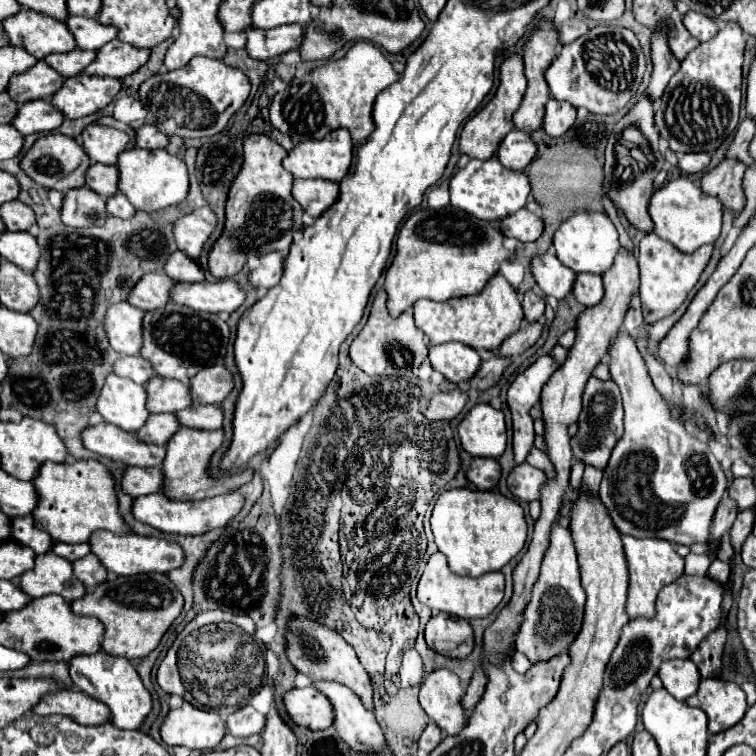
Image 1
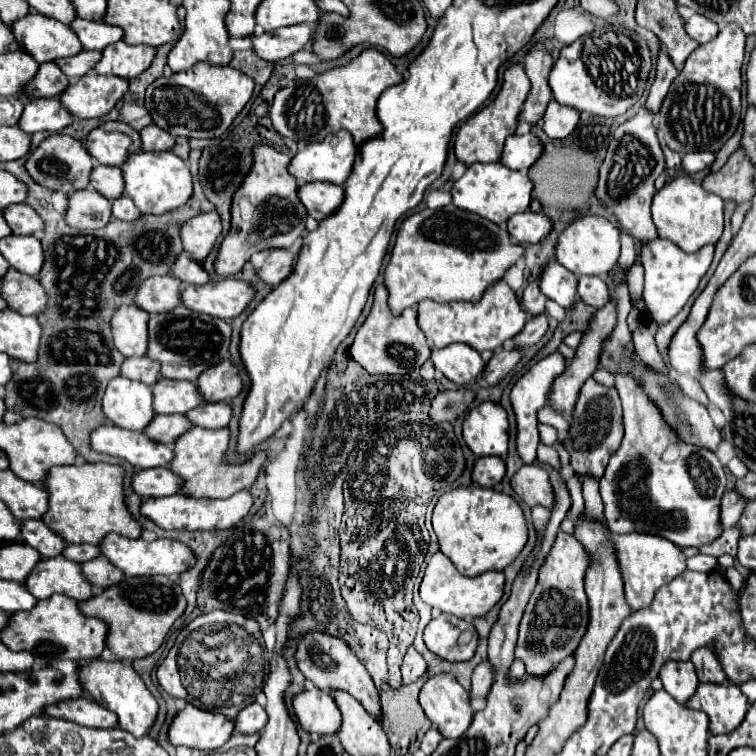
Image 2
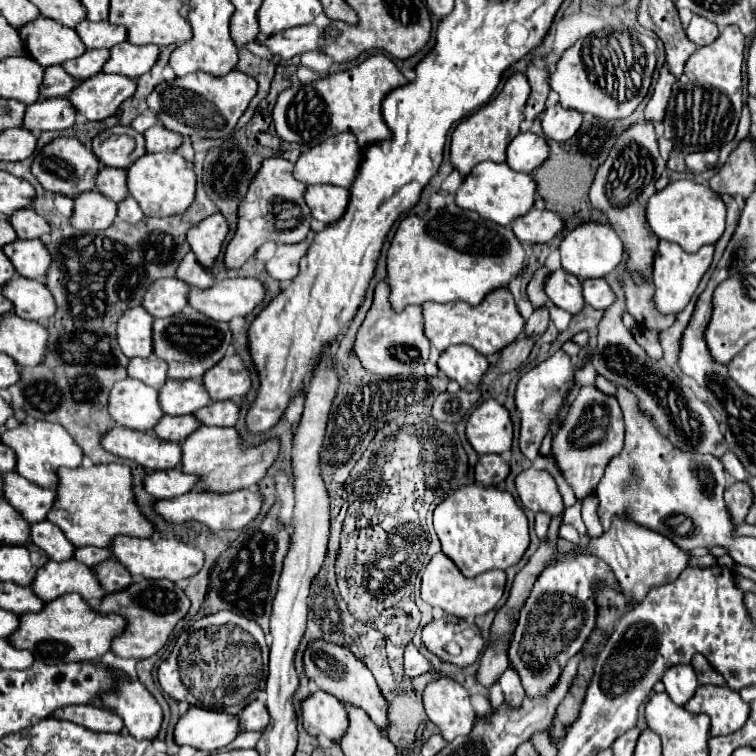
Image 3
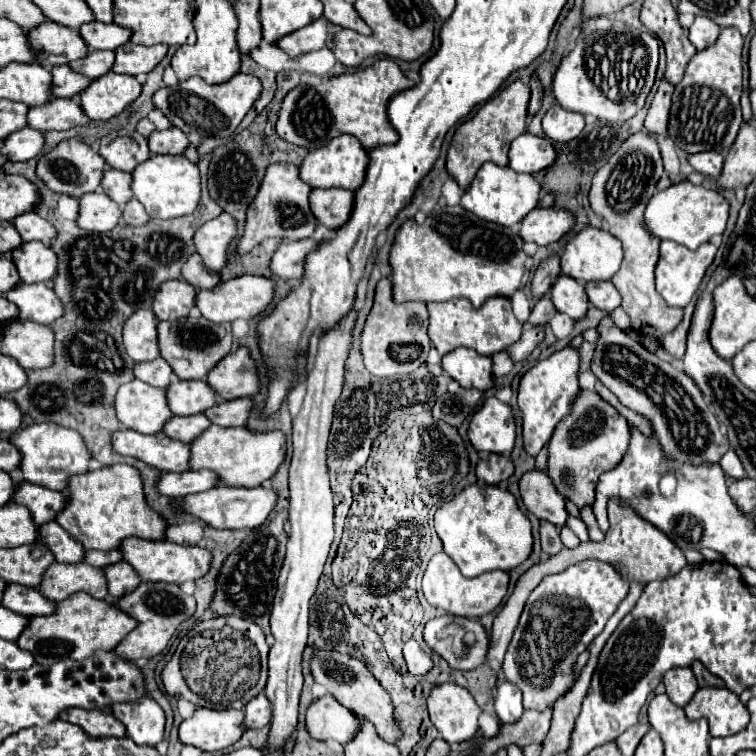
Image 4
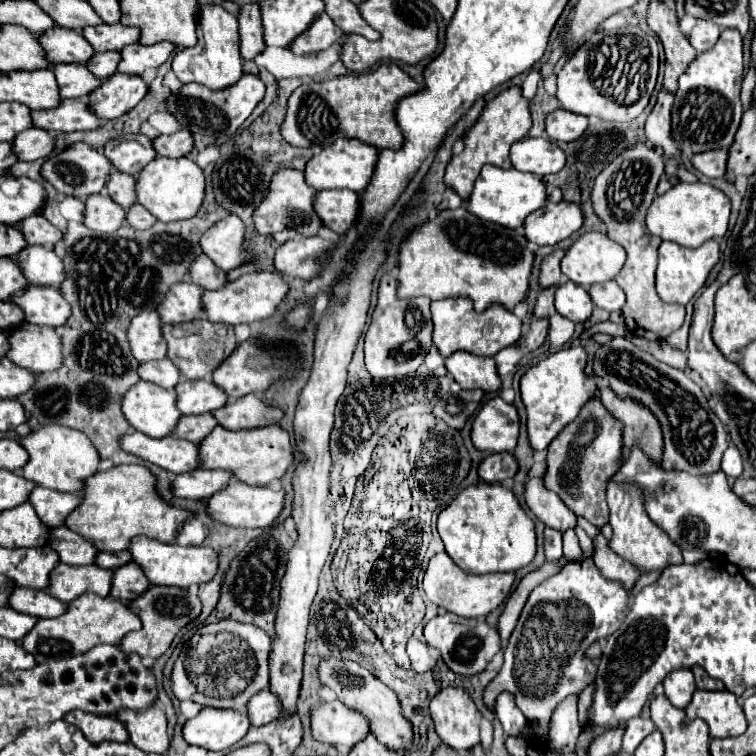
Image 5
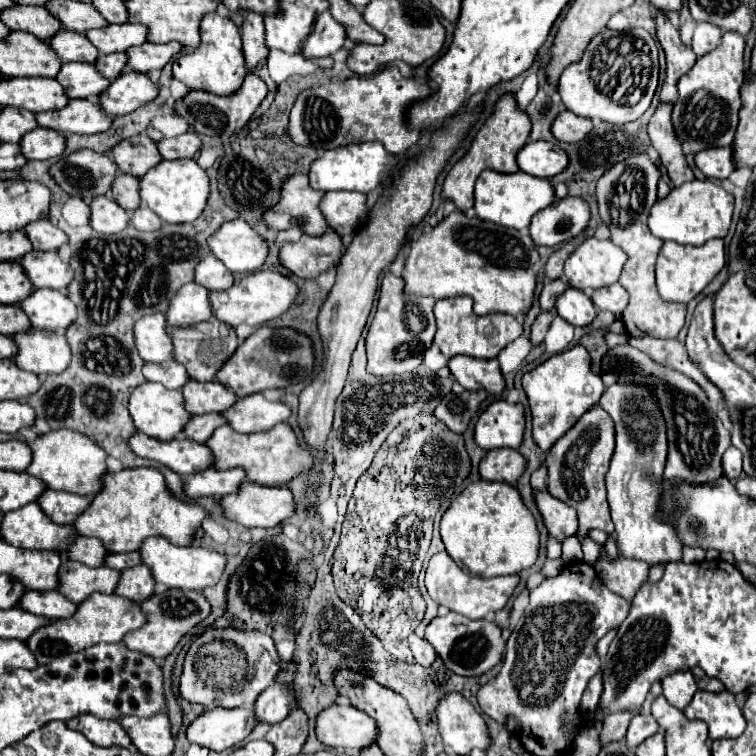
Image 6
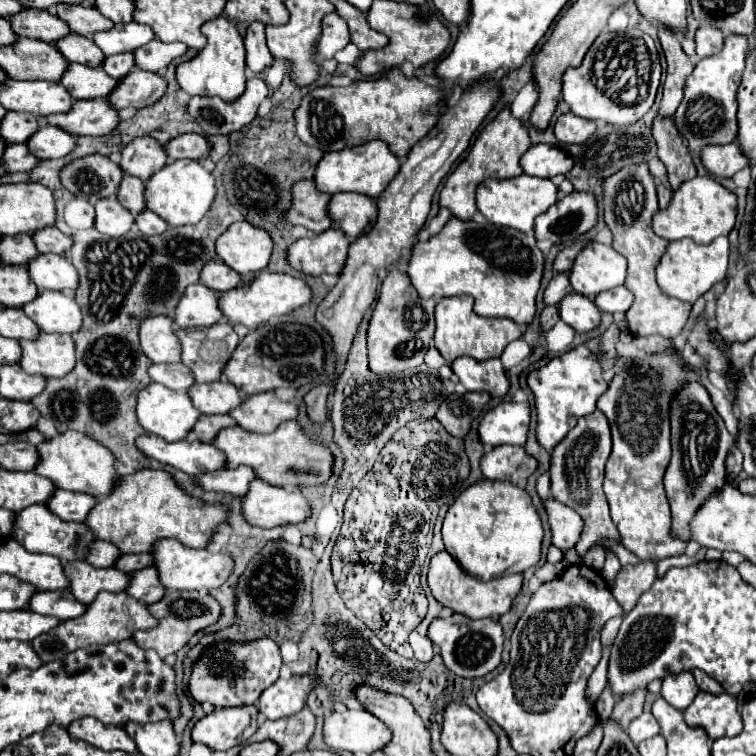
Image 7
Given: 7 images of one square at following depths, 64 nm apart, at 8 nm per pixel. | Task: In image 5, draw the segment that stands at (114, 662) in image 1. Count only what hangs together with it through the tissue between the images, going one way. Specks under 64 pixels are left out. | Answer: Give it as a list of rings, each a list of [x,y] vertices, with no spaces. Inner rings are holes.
[[[150,706],[142,712],[132,712],[132,710],[120,710],[116,720],[124,724],[124,728],[130,734],[130,742],[148,752],[148,754],[166,754],[170,748],[170,738],[168,738],[168,722],[166,714],[158,710],[156,706]]]

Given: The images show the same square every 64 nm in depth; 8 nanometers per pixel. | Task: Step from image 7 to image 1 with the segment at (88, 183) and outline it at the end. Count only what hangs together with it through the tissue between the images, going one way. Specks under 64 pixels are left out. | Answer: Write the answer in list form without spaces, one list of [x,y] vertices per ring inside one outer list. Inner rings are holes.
[[[48,134],[44,138],[38,138],[36,144],[24,154],[20,168],[40,186],[48,190],[70,190],[84,186],[86,170],[90,168],[90,158],[84,152],[84,148],[70,136],[64,134]]]

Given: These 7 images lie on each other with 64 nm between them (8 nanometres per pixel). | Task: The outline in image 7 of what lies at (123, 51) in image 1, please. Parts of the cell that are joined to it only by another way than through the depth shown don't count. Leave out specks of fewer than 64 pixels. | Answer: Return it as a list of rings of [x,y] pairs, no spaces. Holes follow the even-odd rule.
[[[154,38],[146,46],[134,50],[136,68],[148,70],[148,72],[158,72],[158,70],[164,70],[172,60],[184,56],[186,52],[188,52],[188,46],[184,42],[166,44],[162,40]]]

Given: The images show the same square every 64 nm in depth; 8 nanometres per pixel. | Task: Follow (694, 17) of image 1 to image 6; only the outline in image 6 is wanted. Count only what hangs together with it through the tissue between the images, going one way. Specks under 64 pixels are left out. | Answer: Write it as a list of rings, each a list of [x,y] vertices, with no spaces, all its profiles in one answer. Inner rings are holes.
[[[700,22],[694,30],[694,40],[692,40],[692,50],[696,52],[696,56],[704,56],[712,52],[720,44],[722,34],[724,32],[720,32],[720,28],[716,28],[714,24]]]

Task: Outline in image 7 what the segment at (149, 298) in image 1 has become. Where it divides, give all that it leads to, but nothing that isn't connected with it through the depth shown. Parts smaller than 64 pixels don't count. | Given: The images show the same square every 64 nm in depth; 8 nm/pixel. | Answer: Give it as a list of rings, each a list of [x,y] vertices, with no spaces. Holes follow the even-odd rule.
[[[192,284],[186,288],[182,300],[176,306],[174,322],[178,328],[206,328],[224,318],[218,306],[220,294],[204,284]]]

